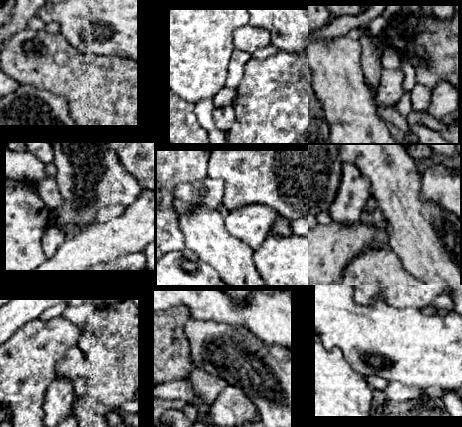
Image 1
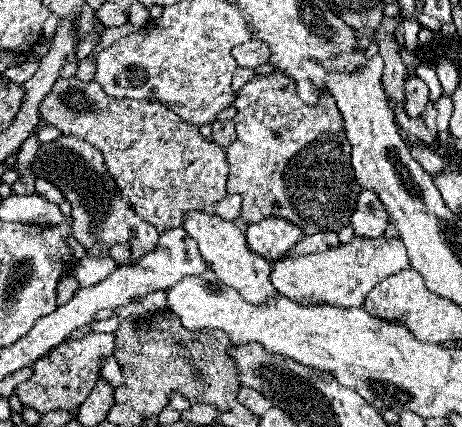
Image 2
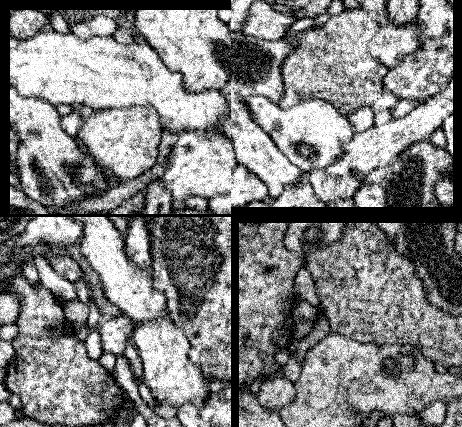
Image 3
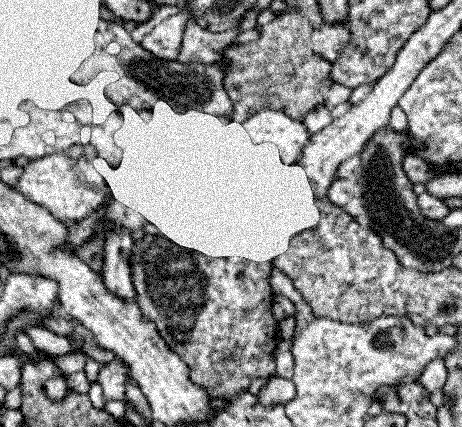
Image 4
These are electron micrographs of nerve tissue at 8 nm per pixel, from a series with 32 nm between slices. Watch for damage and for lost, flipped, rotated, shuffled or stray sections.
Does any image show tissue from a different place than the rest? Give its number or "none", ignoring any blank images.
none

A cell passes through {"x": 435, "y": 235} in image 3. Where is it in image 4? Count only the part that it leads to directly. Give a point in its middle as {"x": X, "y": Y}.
{"x": 379, "y": 192}

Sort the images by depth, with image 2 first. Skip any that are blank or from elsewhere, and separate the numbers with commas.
2, 1, 4, 3

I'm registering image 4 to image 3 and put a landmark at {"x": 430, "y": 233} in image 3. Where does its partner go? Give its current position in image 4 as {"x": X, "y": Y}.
{"x": 390, "y": 201}

